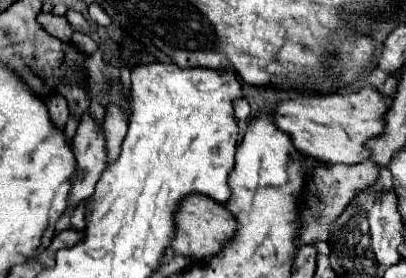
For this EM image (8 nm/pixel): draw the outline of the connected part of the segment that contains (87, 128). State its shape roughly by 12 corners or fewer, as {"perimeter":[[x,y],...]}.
{"perimeter":[[89,113],[73,137],[77,175],[67,211],[93,195],[107,167],[105,139]]}

